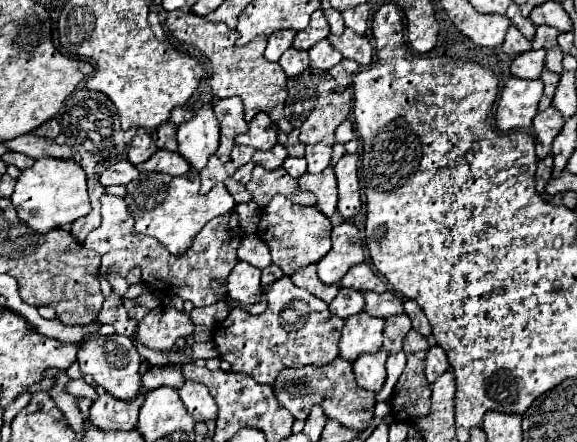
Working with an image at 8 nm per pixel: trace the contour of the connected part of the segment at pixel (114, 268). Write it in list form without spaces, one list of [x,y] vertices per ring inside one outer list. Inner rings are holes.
[[[111,194],[101,196],[101,226],[95,228],[83,244],[85,248],[101,254],[103,258],[101,276],[107,276],[111,272],[127,276],[131,268],[139,268],[147,286],[171,290],[171,294],[177,294],[183,300],[191,300],[195,306],[211,306],[227,296],[227,290],[225,292],[213,290],[211,282],[219,280],[225,286],[229,272],[237,264],[237,248],[243,240],[243,234],[239,230],[239,218],[235,212],[213,218],[201,230],[201,234],[197,234],[193,246],[185,256],[173,256],[155,238],[133,232],[133,224],[135,224],[133,216],[129,214],[127,208],[121,206],[121,196]]]

